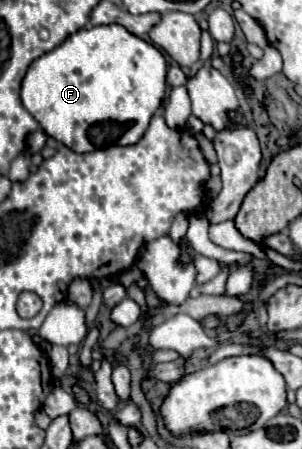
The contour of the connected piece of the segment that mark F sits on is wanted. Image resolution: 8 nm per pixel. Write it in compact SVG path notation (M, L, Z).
M96 25L68 35L56 49L32 61L22 81L22 103L50 137L76 153L86 153L110 145L136 143L154 111L162 105L164 89L166 59L152 43L128 33L122 25Z

